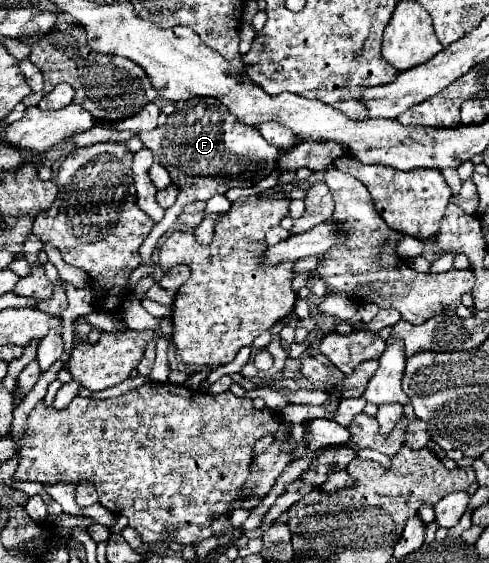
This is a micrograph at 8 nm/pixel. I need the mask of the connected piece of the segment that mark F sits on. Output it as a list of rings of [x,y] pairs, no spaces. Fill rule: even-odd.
[[[190,98],[188,102],[176,104],[174,114],[170,120],[166,120],[164,126],[154,128],[152,132],[118,132],[114,128],[100,128],[94,126],[88,132],[78,132],[76,136],[68,136],[68,142],[74,146],[88,146],[96,142],[126,142],[132,136],[140,136],[146,148],[154,150],[156,162],[160,162],[168,172],[172,182],[176,182],[180,190],[180,200],[194,202],[194,200],[206,200],[216,192],[226,192],[230,186],[222,182],[220,178],[208,178],[208,176],[222,176],[232,174],[238,178],[238,174],[258,172],[262,170],[264,176],[276,170],[276,158],[280,150],[270,146],[262,134],[254,126],[244,126],[236,120],[236,116],[214,98]],[[198,178],[202,178],[202,186],[192,184]]]

